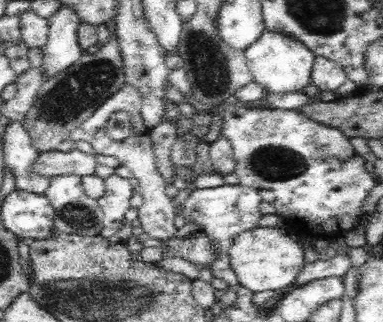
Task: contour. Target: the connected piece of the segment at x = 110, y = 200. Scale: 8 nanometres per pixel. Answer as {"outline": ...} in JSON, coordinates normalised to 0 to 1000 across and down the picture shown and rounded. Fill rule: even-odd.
{"outline":[[[295,540],[274,559],[274,596],[261,618],[253,618],[269,655],[269,711],[261,717],[261,733],[292,736],[321,708],[324,668],[342,646],[345,599],[347,578],[324,550]]]}

